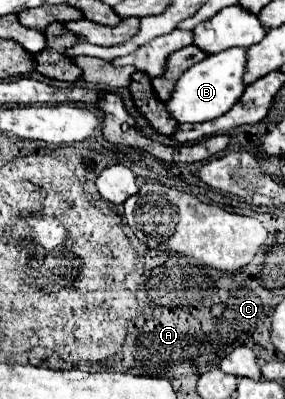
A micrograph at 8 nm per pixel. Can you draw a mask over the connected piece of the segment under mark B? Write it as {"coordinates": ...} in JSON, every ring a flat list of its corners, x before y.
{"coordinates":[[231,47,217,55,209,55,195,67,187,69,177,81,171,99,167,101,173,119,177,119,179,123,201,123,225,115,245,93,247,87,243,83,243,75,247,69,245,65,247,65,247,49]]}

